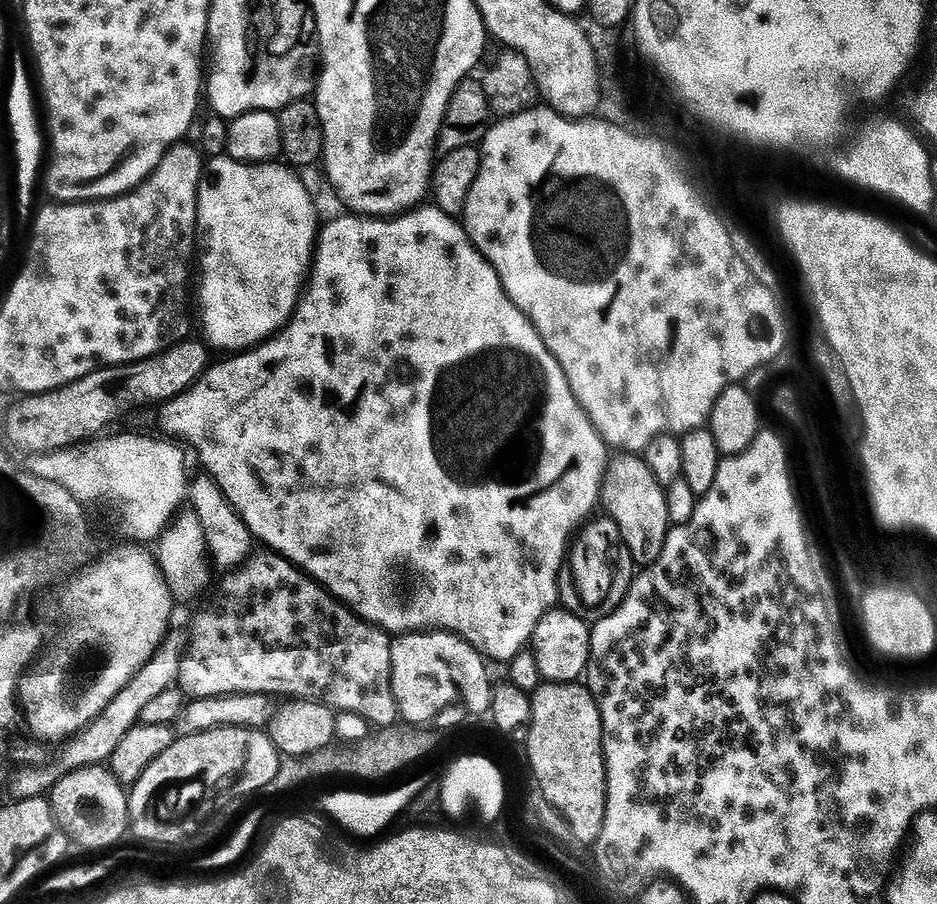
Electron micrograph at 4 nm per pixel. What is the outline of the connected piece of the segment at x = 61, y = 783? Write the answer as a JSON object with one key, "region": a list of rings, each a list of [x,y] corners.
{"region":[[[87,764],[65,771],[57,779],[50,789],[50,803],[63,835],[77,843],[85,853],[95,854],[115,849],[129,835],[128,794],[129,789],[115,776],[111,767]]]}

